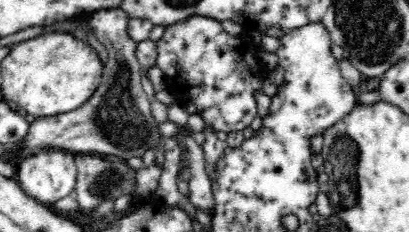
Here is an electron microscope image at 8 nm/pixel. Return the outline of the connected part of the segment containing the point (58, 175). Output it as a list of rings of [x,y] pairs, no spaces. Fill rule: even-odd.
[[[48,148],[28,155],[17,163],[16,170],[22,190],[44,204],[68,196],[77,184],[74,157],[64,150]]]

